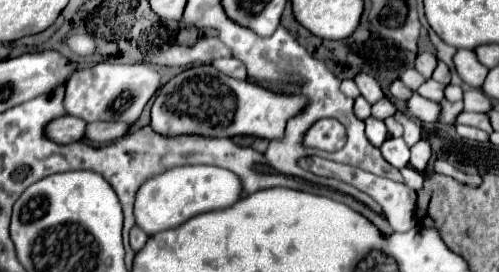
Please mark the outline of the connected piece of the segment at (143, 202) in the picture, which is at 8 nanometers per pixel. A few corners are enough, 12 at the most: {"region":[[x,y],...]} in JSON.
{"region":[[212,165],[168,169],[136,193],[144,233],[226,209],[242,195]]}

